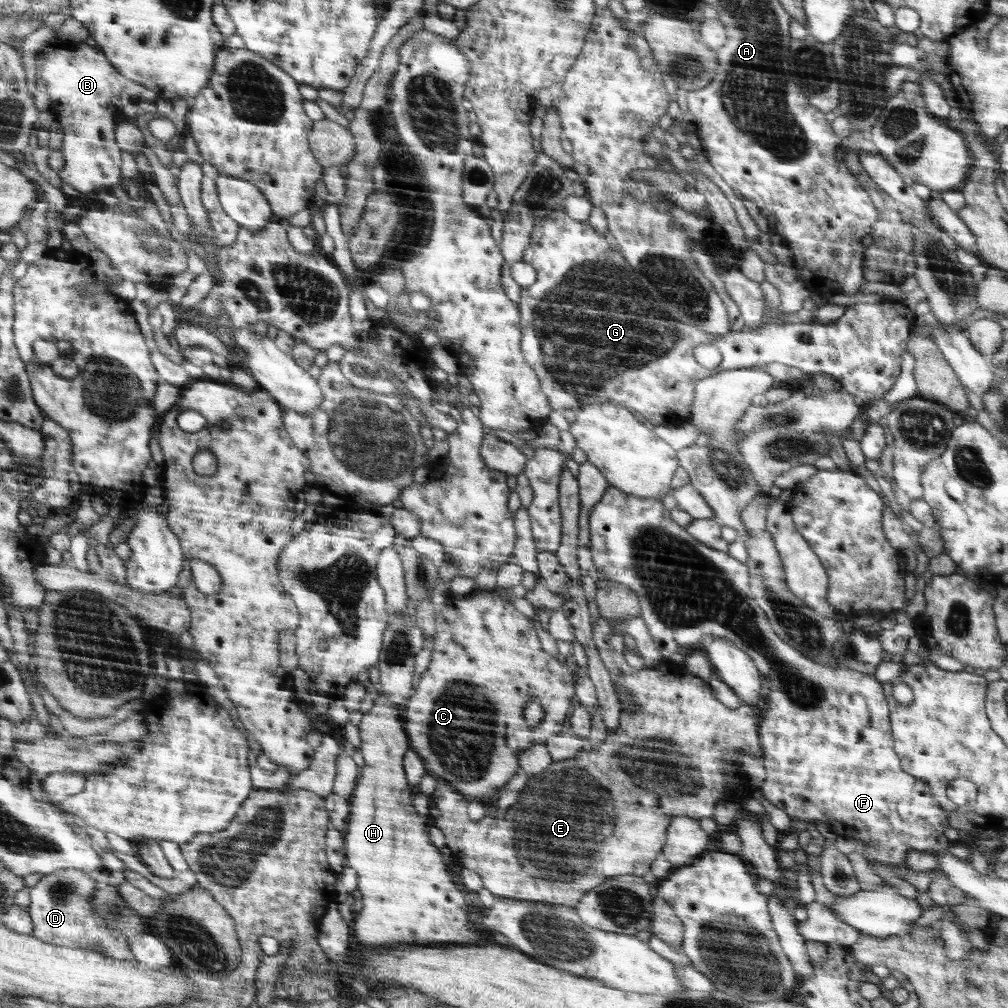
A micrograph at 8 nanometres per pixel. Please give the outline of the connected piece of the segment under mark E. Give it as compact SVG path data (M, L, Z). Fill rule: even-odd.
M599 617L597 620L591 620L593 642L596 646L601 661L604 663L606 670L608 670L611 683L613 686L623 686L631 700L639 706L639 709L635 711L627 711L621 706L619 714L618 726L611 732L607 733L607 737L602 744L597 747L590 744L586 744L576 756L567 758L566 760L553 761L546 772L540 772L540 774L532 774L532 778L528 780L526 788L520 792L518 800L514 806L510 806L505 813L498 812L498 809L486 805L486 812L482 819L478 822L470 820L468 814L466 814L466 800L462 794L458 794L453 786L438 779L438 783L435 784L435 789L429 797L429 814L428 818L432 822L432 826L436 826L438 830L442 830L446 838L446 846L452 851L452 857L454 862L458 862L458 865L462 864L461 868L469 869L482 878L483 888L490 891L496 897L503 896L510 900L526 900L542 903L549 903L554 905L562 905L566 907L576 907L580 902L580 896L592 888L596 888L598 884L602 884L604 880L610 880L612 876L633 875L643 877L651 871L652 862L661 853L664 844L666 844L666 829L669 827L670 821L677 816L687 816L693 819L710 818L713 815L716 803L721 798L727 798L735 803L748 807L753 804L752 797L750 796L750 789L753 785L750 785L746 781L746 775L744 771L740 769L740 763L738 761L738 754L741 750L750 754L750 756L760 758L763 760L763 748L759 741L759 714L757 708L748 705L740 704L738 708L728 708L722 701L718 699L713 693L712 687L707 681L701 680L697 676L688 672L685 666L668 666L668 668L660 668L656 670L653 668L635 669L632 668L625 659L625 652L627 651L624 644L624 637L622 632L612 630L610 622L604 617Z

